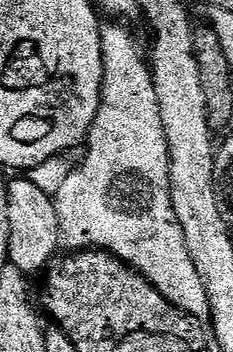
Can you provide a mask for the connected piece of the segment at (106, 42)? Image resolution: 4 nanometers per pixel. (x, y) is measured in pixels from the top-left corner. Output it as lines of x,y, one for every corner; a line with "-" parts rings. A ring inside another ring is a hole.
111,24
115,26
104,25
101,29
101,52
103,53
103,98
99,101
99,111
95,117
95,122
91,125
91,130
87,133
85,139
85,147
87,146
87,155
83,158
83,163
79,167
75,166
70,174
65,178
64,183
59,187
58,193
54,195
54,202
59,213
59,229
61,238
64,243
71,245
72,251
85,251
88,248
102,248
104,251
114,252
119,256
131,254
130,261
137,264
138,269
143,272
149,272
149,278
155,286
165,288
165,294
168,299
174,301
180,310
184,310
187,314
192,314
204,320
211,317
211,305
209,304
209,296
205,292
205,284
201,280
201,276
197,272
197,268
191,259
191,253
187,247
185,240
185,232
181,228
181,224
175,215
173,208
173,196
171,195
171,157
169,156
169,144
165,140
165,128
161,120
161,104
157,104
157,92
155,91
155,80
150,68
148,59
143,59
143,54
139,51
139,46
135,43
135,38
126,30
126,25

